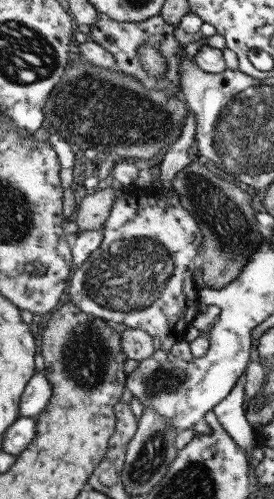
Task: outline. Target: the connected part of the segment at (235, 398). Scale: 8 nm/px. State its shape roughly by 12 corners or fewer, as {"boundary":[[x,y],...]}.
{"boundary":[[243,375],[212,409],[227,435],[249,453],[257,446]]}

